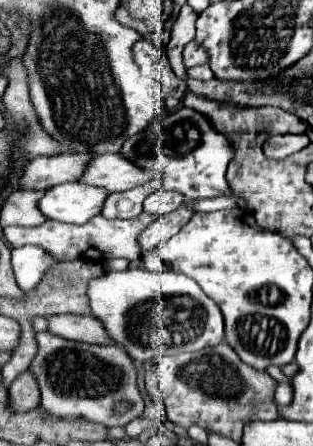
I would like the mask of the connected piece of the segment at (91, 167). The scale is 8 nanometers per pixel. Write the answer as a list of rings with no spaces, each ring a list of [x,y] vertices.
[[[104,153],[104,155],[96,155],[88,163],[80,181],[86,185],[104,187],[110,193],[114,193],[150,183],[158,179],[158,175],[160,171],[146,171],[130,163],[126,157],[122,157],[122,153]]]

